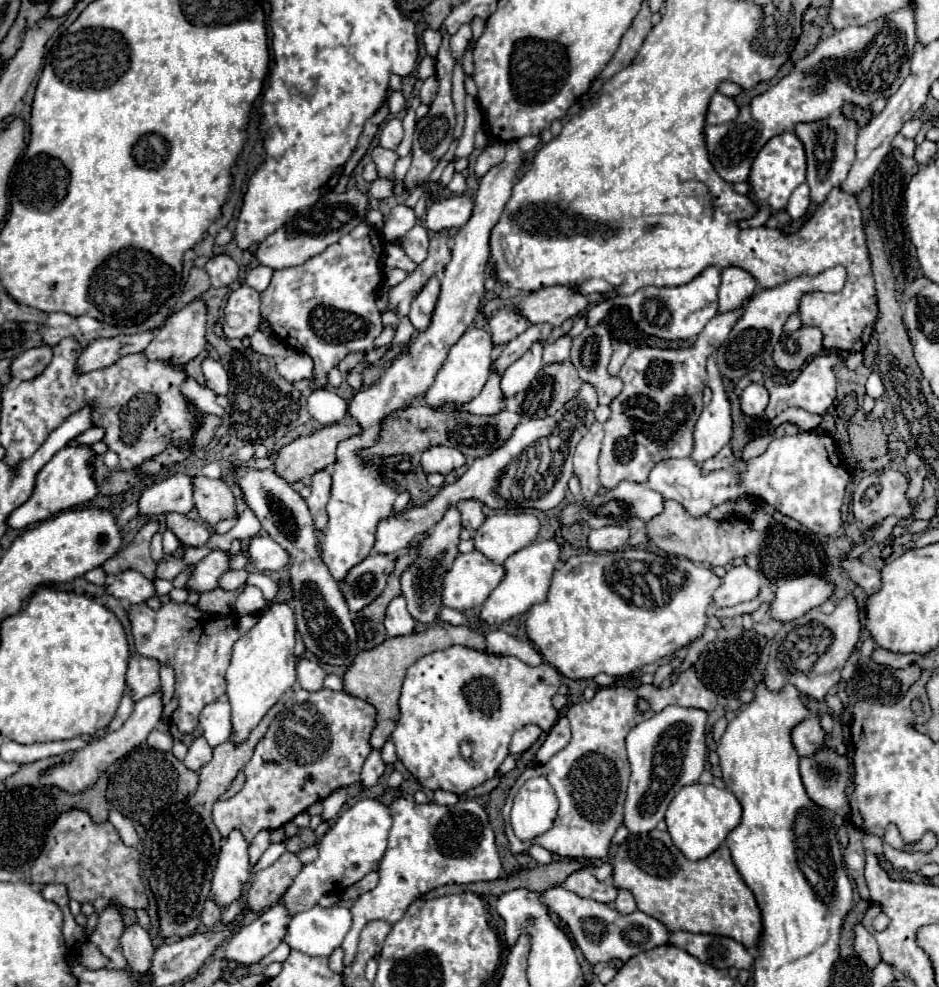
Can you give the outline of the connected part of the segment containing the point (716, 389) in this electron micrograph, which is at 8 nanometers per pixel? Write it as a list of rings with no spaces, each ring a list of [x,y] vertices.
[[[712,357],[707,361],[707,376],[709,376],[709,388],[713,390],[713,400],[709,406],[703,408],[695,430],[693,430],[693,452],[691,460],[697,464],[703,464],[711,456],[715,456],[725,444],[731,440],[731,404],[725,396],[725,388],[721,382],[721,376],[717,376],[717,366]]]

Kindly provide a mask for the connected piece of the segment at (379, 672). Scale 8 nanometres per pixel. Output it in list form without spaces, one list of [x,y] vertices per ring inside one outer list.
[[[439,622],[435,626],[429,626],[425,632],[387,638],[383,644],[379,644],[371,650],[363,650],[355,656],[353,664],[343,674],[343,690],[355,698],[367,700],[377,710],[377,718],[375,718],[377,724],[375,724],[375,728],[371,732],[371,740],[369,740],[371,748],[379,750],[391,736],[393,724],[397,724],[397,700],[399,700],[399,692],[401,692],[401,684],[403,684],[407,668],[413,662],[417,662],[421,656],[431,654],[435,650],[445,650],[455,644],[461,644],[461,646],[473,648],[473,650],[485,650],[485,636],[479,632],[473,632],[467,626],[451,626],[451,624]]]

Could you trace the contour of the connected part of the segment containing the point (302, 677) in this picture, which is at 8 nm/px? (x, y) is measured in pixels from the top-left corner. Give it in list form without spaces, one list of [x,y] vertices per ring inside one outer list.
[[[301,658],[299,664],[297,664],[297,678],[299,678],[301,688],[305,688],[309,692],[315,692],[315,690],[319,690],[323,686],[325,670],[317,662]]]

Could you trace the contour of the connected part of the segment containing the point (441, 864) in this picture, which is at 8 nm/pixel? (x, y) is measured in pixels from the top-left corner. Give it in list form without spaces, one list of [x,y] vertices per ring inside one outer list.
[[[395,798],[389,810],[393,828],[389,832],[387,852],[379,862],[379,884],[371,892],[359,896],[351,906],[353,926],[341,944],[345,966],[353,964],[357,956],[359,934],[367,922],[385,920],[395,924],[403,918],[413,900],[437,886],[497,880],[503,874],[487,812],[475,800],[459,800],[449,808],[435,802],[415,804],[407,798]]]

